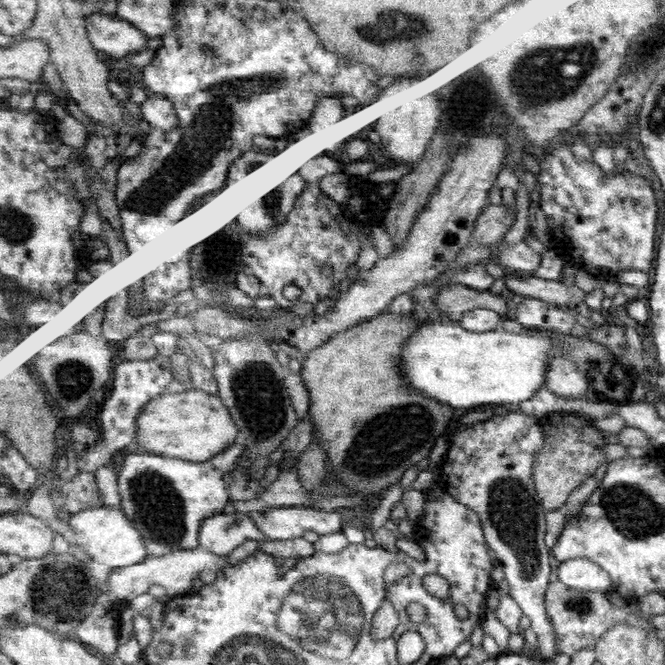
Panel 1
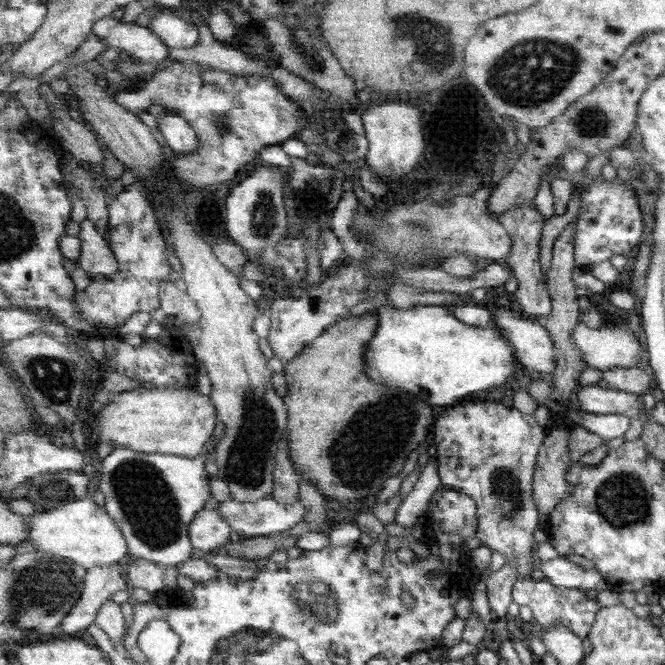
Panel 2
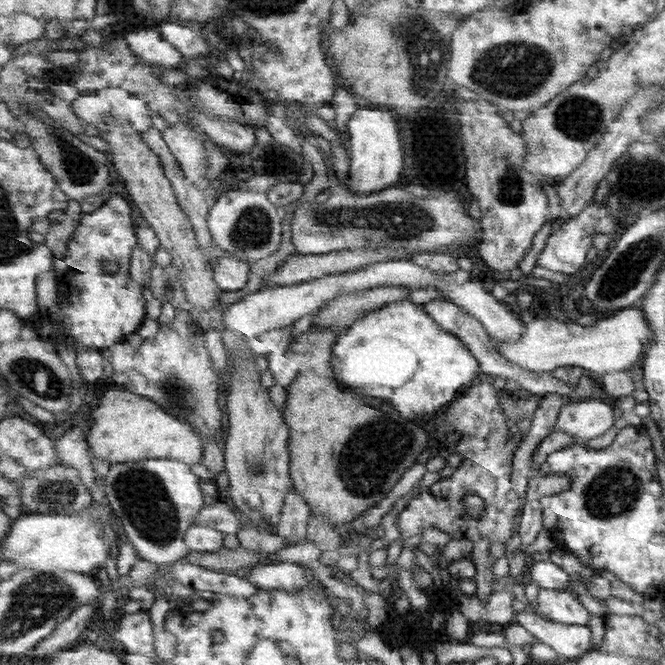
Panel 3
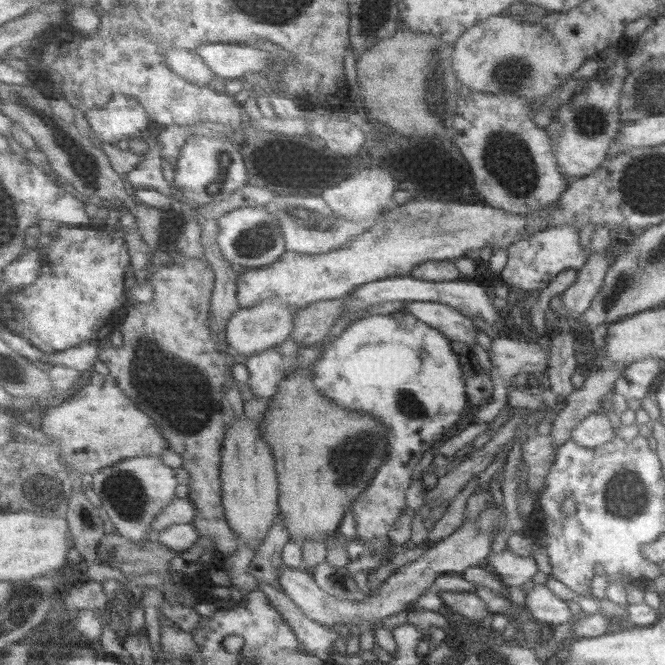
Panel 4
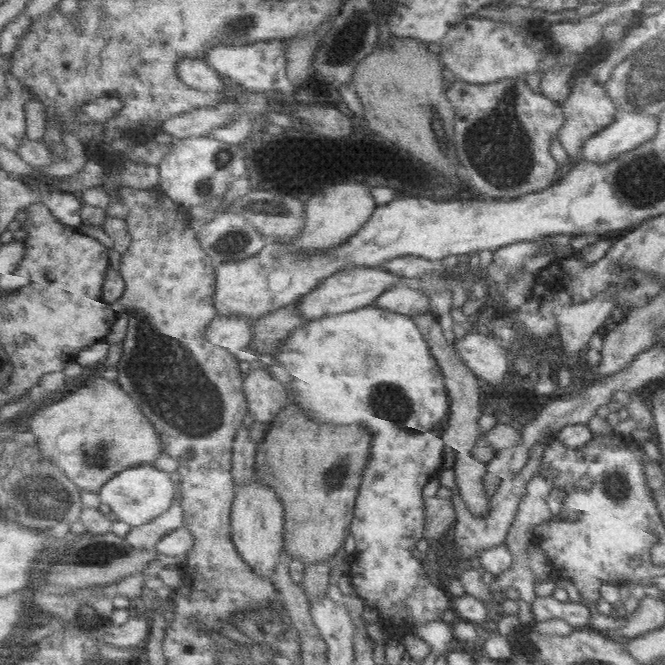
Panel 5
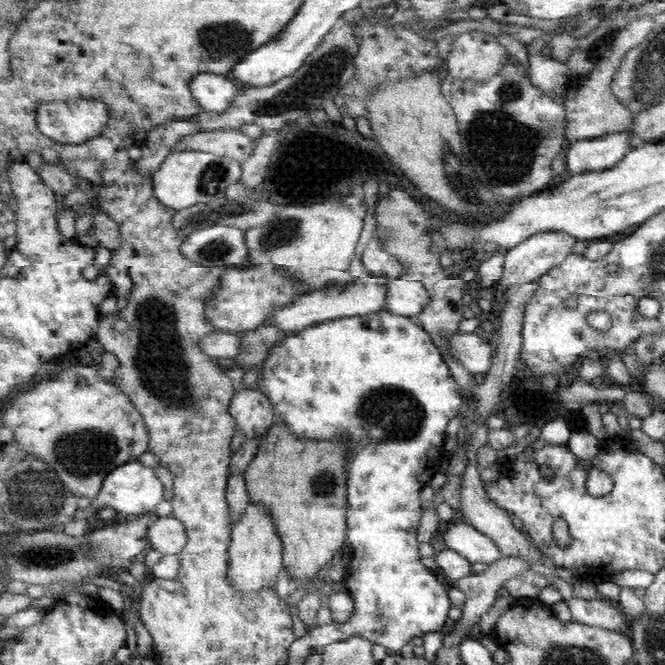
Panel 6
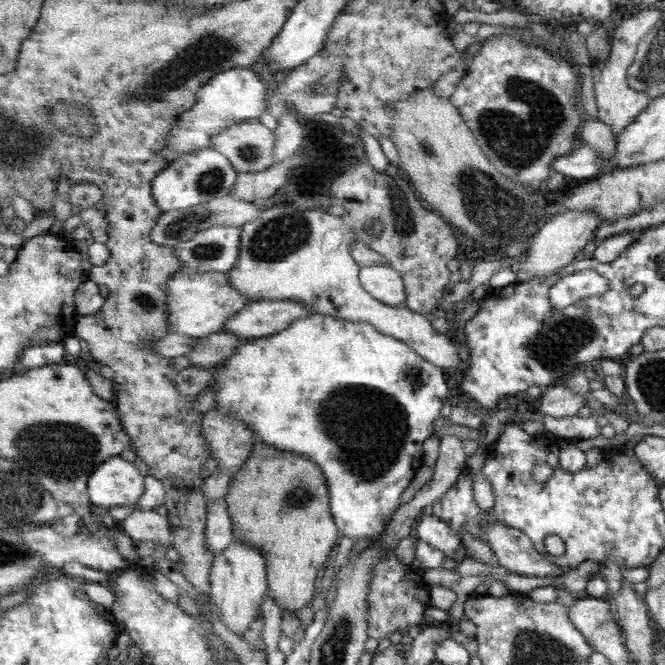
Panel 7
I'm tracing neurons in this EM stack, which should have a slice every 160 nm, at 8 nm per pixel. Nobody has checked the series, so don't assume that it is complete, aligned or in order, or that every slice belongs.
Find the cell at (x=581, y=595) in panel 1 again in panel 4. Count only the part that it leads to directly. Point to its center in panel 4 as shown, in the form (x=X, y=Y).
(x=545, y=606)

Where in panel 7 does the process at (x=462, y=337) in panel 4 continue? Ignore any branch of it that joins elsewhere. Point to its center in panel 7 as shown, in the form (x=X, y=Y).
(x=385, y=282)

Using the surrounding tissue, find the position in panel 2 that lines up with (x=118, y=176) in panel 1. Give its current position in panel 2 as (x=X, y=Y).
(x=123, y=184)

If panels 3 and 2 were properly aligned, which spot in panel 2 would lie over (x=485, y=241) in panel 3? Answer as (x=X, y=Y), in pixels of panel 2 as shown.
(x=495, y=246)

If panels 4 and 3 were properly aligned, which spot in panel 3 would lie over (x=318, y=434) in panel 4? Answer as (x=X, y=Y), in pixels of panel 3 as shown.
(x=328, y=439)

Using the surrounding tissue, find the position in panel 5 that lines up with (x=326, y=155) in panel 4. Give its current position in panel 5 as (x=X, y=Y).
(x=317, y=151)

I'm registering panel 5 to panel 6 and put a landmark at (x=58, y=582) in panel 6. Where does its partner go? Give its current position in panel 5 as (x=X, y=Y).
(x=58, y=586)

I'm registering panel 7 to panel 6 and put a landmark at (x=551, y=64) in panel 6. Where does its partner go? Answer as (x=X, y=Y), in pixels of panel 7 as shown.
(x=560, y=64)

